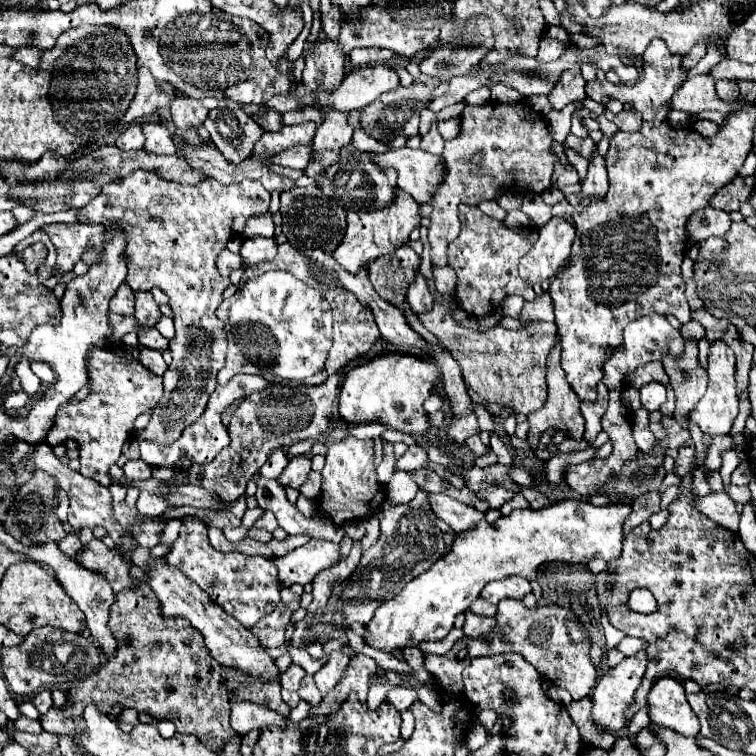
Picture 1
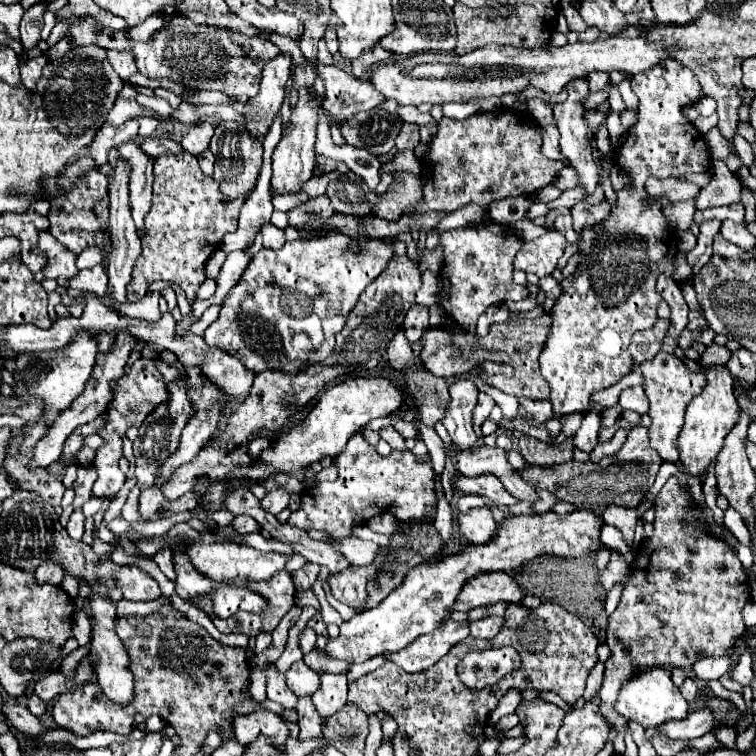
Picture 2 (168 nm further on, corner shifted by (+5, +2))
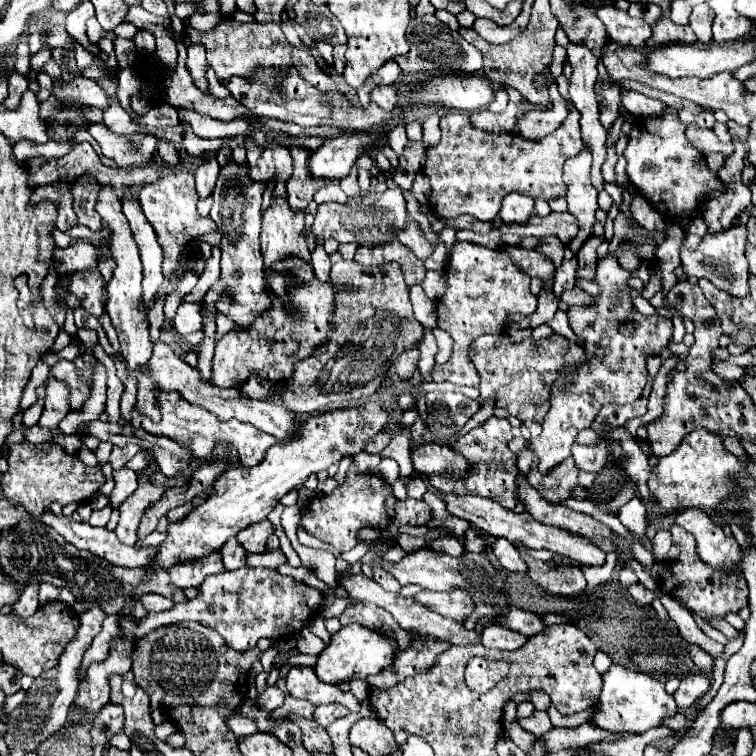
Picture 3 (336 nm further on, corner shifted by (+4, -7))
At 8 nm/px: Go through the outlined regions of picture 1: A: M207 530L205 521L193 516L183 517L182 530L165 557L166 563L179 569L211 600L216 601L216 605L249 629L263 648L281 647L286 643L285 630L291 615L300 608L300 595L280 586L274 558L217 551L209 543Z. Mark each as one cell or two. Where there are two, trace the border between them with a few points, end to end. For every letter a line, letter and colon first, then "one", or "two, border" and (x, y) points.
A: two, border (281, 587), (280, 600), (270, 612), (259, 619), (250, 629)

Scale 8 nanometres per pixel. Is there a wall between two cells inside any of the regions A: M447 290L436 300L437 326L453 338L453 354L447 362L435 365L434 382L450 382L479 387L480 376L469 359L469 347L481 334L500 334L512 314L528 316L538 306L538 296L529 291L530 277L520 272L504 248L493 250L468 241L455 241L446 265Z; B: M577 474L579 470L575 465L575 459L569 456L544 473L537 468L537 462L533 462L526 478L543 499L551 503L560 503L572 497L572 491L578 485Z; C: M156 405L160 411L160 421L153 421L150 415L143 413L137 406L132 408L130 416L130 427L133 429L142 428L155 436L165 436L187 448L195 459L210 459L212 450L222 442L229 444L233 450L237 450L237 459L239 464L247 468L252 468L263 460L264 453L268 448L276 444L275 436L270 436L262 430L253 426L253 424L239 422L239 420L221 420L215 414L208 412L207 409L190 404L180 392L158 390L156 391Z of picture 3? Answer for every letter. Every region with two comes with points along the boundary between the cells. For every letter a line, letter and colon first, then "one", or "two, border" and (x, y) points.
A: one
B: one
C: one

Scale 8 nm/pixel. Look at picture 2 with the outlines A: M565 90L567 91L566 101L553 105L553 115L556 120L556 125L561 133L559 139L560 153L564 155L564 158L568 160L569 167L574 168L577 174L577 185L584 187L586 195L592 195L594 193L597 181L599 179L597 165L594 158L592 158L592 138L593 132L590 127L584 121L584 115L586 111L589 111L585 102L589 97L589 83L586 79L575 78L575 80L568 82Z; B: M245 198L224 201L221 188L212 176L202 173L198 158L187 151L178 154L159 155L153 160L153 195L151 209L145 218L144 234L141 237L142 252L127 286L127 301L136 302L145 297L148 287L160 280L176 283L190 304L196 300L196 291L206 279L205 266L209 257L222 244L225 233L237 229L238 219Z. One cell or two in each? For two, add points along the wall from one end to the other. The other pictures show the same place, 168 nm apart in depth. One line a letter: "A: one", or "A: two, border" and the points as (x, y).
A: one
B: one

